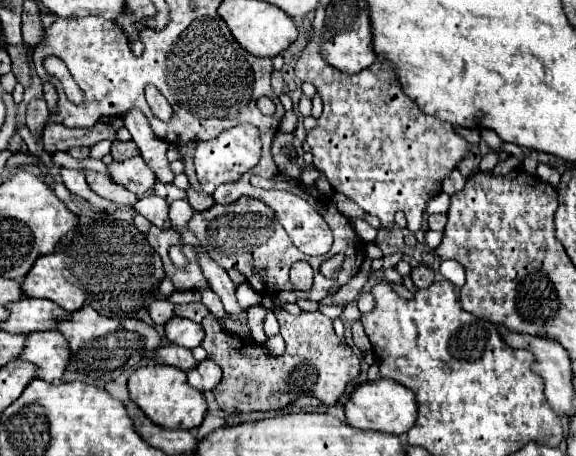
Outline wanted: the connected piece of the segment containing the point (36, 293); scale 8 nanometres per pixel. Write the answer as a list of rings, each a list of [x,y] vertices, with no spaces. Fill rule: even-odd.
[[[100,219],[72,229],[48,255],[36,259],[20,289],[26,297],[50,299],[66,311],[90,305],[104,317],[134,317],[156,295],[164,269],[160,255],[132,223]]]

